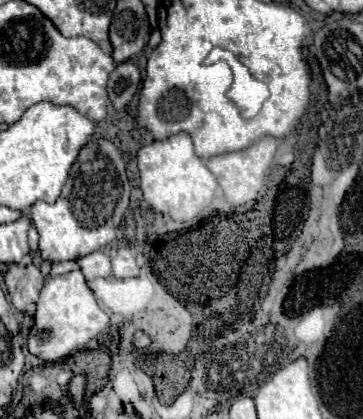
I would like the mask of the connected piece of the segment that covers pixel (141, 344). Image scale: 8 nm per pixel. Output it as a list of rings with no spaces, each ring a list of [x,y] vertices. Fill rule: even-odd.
[[[138,329],[138,331],[134,333],[134,349],[136,349],[136,351],[142,351],[142,349],[146,349],[146,347],[152,345],[152,343],[154,343],[154,337],[148,335],[146,331]]]

